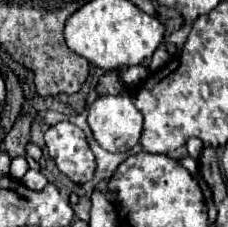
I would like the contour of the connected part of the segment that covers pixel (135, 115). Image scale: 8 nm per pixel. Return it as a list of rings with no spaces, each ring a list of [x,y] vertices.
[[[130,94],[100,96],[88,108],[88,124],[94,140],[110,152],[116,152],[116,138],[124,138],[126,150],[136,146],[142,132],[142,114]]]

